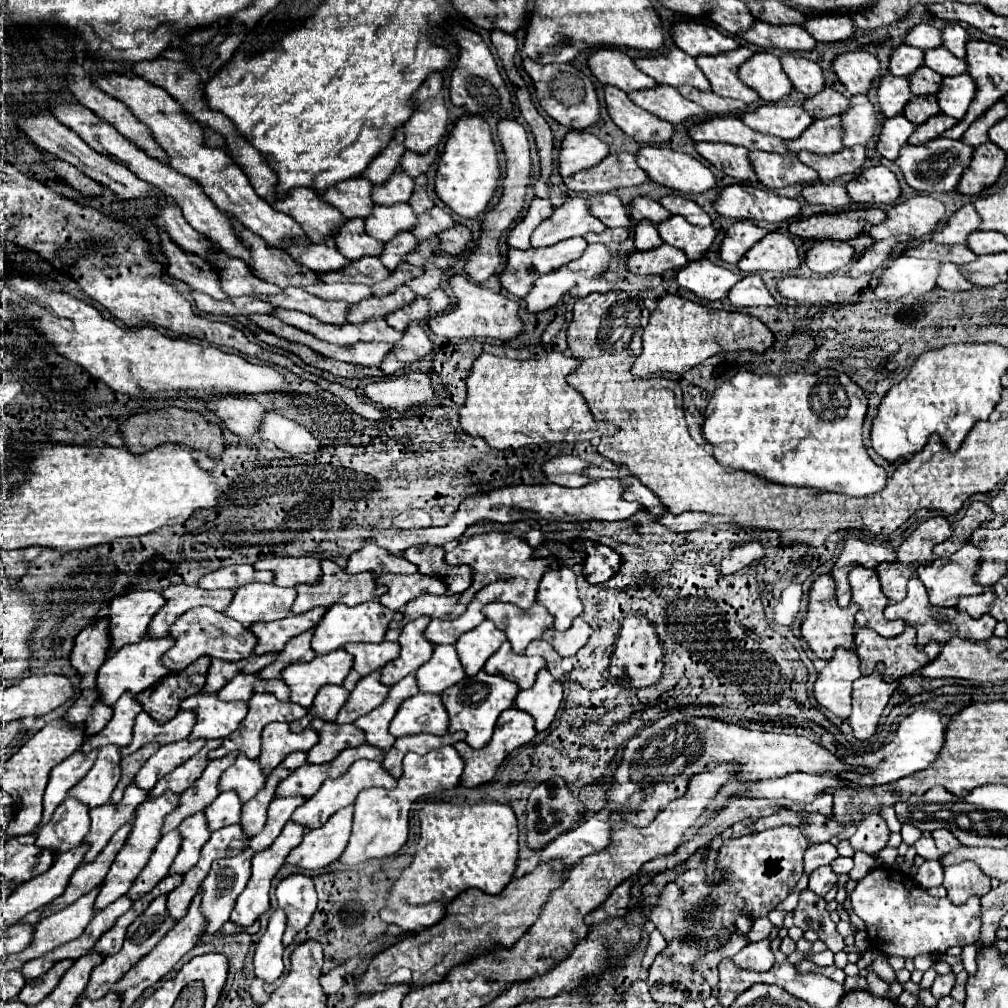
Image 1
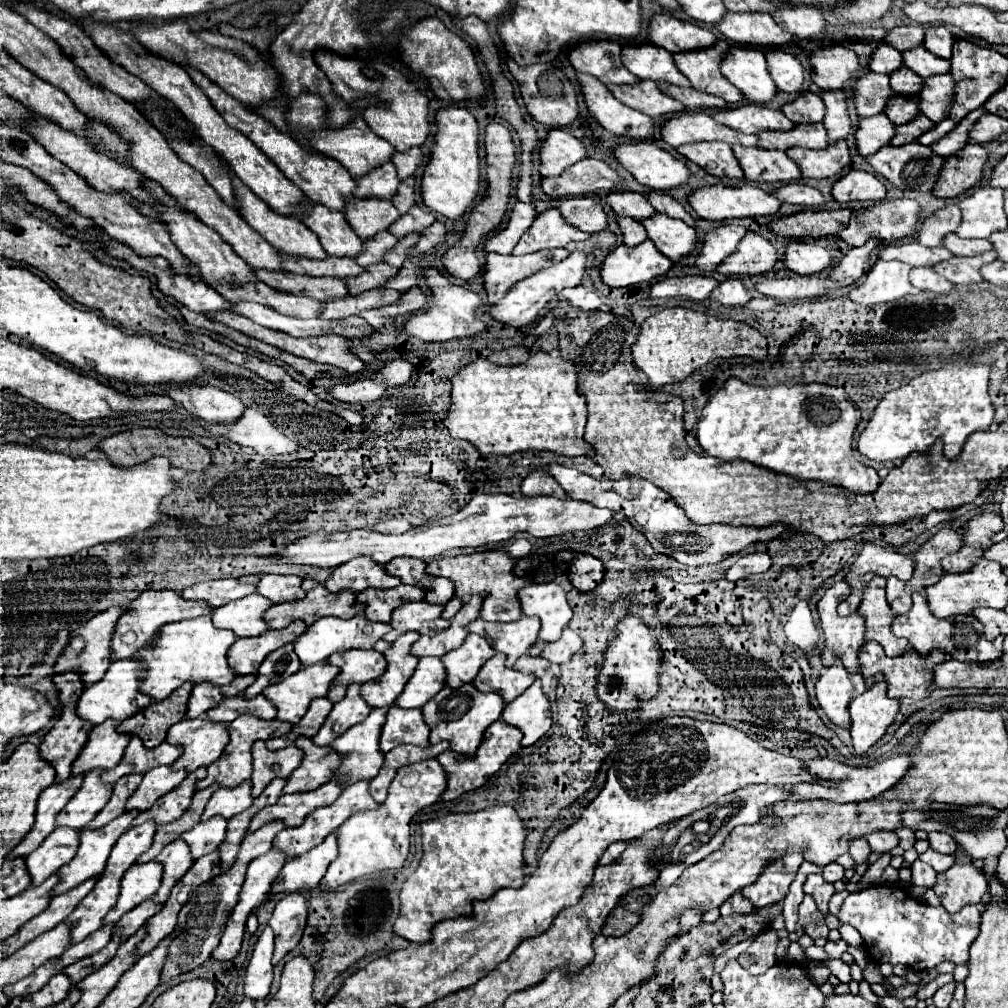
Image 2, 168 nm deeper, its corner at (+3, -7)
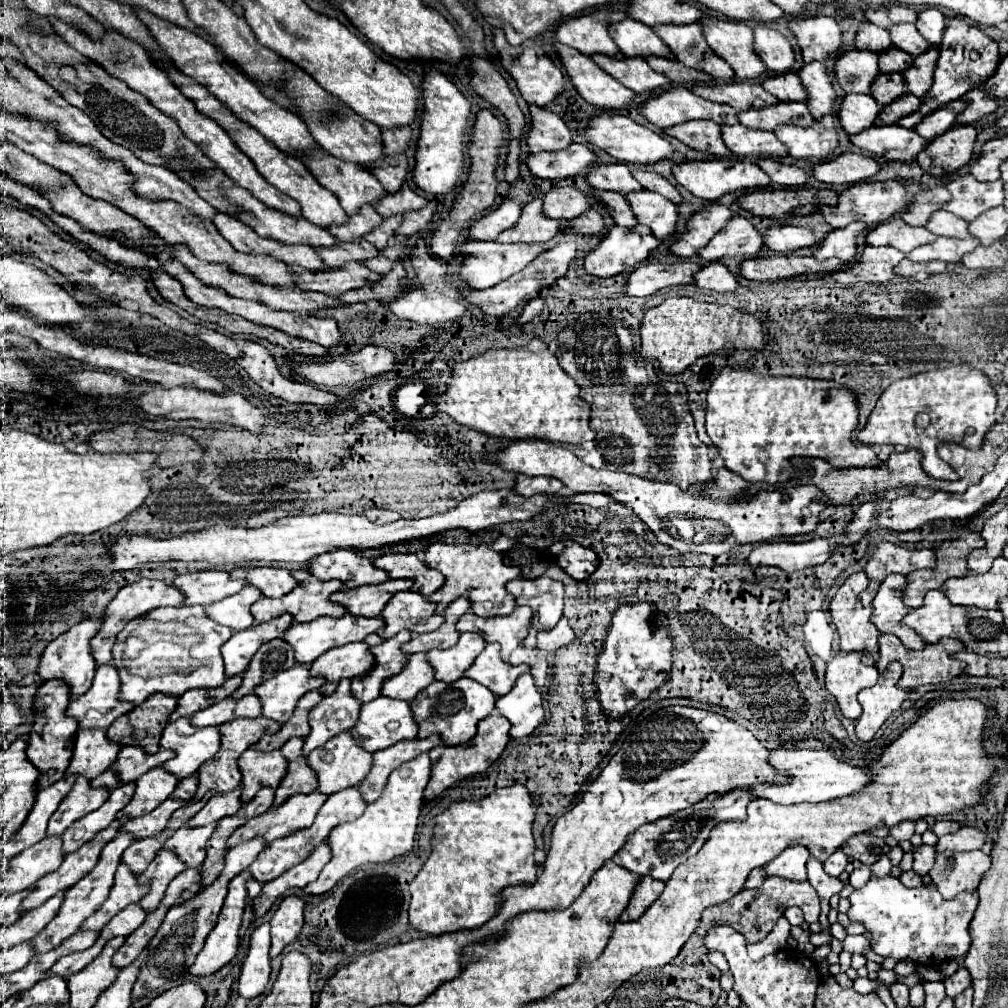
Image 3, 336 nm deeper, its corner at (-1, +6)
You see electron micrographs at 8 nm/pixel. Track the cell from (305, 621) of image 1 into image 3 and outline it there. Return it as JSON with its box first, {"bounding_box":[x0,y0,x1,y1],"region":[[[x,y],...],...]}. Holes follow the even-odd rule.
{"bounding_box":[221,615,293,677],"region":[[[281,615],[281,617],[275,617],[267,623],[263,623],[263,625],[255,625],[251,629],[233,633],[231,639],[221,647],[221,653],[225,659],[225,675],[227,677],[241,675],[247,669],[255,651],[263,643],[281,637],[289,629],[291,623],[293,623],[291,615]]]}

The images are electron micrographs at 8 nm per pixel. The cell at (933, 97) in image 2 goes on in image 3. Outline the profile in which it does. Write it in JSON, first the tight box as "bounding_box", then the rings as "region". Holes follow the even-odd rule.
{"bounding_box":[903,45,939,99],"region":[[[929,45],[929,49],[923,55],[915,57],[913,65],[903,71],[905,87],[919,99],[923,97],[923,93],[927,93],[927,89],[931,89],[931,73],[935,71],[937,57],[939,57],[937,47]]]}

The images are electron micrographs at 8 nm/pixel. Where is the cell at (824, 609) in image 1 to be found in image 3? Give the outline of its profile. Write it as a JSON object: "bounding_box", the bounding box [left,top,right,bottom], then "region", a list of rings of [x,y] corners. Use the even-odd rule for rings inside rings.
{"bounding_box":[831,573,881,653],"region":[[[853,573],[837,591],[831,601],[831,615],[833,623],[839,631],[839,641],[843,651],[867,651],[875,653],[879,649],[877,641],[881,633],[869,621],[871,611],[865,609],[859,601],[859,593],[865,591],[869,585],[867,575]]]}

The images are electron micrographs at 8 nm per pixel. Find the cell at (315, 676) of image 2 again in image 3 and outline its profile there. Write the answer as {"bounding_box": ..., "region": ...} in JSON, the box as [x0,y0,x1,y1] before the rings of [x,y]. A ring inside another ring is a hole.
{"bounding_box":[253,665,325,723],"region":[[[295,665],[257,685],[253,693],[261,699],[263,717],[287,723],[301,695],[319,689],[323,683],[325,681],[321,677],[311,677],[309,665]]]}

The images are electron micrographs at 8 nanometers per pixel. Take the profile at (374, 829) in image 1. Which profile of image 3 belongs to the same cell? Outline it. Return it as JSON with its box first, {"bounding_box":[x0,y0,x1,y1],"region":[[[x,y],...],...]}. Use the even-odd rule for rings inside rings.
{"bounding_box":[303,753,431,895],"region":[[[423,753],[415,757],[415,761],[403,763],[399,769],[395,769],[389,775],[389,781],[379,795],[379,799],[371,805],[367,805],[365,813],[355,819],[353,823],[339,825],[331,831],[327,837],[327,845],[331,849],[331,861],[323,867],[317,881],[307,885],[303,891],[307,895],[323,895],[327,893],[339,879],[343,879],[347,873],[351,873],[355,867],[365,863],[387,863],[395,857],[401,857],[413,849],[415,843],[415,827],[417,817],[423,805],[423,791],[427,787],[431,773],[431,761],[429,755]]]}

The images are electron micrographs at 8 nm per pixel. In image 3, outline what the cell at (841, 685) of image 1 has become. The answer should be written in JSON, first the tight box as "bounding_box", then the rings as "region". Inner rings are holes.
{"bounding_box":[825,653,879,719],"region":[[[841,653],[827,663],[825,687],[837,699],[841,713],[847,719],[859,719],[861,709],[857,693],[865,687],[875,685],[879,671],[861,663],[863,653]]]}

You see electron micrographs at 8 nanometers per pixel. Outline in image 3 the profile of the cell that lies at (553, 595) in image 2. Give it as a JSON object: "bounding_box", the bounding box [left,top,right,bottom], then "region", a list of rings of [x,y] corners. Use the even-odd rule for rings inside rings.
{"bounding_box":[507,575,563,631],"region":[[[545,575],[529,581],[529,579],[513,579],[509,581],[507,585],[507,593],[511,593],[515,597],[515,603],[517,605],[527,605],[533,609],[533,617],[531,617],[531,627],[535,631],[545,631],[545,629],[551,629],[557,625],[557,621],[561,619],[563,615],[563,585],[559,581],[553,581]]]}

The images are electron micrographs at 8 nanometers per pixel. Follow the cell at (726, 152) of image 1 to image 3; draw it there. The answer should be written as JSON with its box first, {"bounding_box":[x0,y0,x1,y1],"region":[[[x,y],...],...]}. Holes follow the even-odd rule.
{"bounding_box":[665,119,729,157],"region":[[[693,119],[681,125],[667,127],[665,133],[669,137],[677,137],[681,143],[685,143],[691,149],[705,151],[715,157],[729,155],[729,149],[723,145],[723,139],[721,139],[721,127],[715,121]]]}

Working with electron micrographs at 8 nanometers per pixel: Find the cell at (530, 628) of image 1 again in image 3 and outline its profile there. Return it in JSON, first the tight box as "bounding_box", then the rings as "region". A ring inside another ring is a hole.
{"bounding_box":[457,607,531,661],"region":[[[515,607],[515,611],[507,617],[479,617],[475,613],[465,613],[457,621],[459,633],[475,631],[481,633],[487,643],[499,643],[501,645],[501,659],[507,661],[511,651],[521,645],[521,641],[527,637],[531,625],[531,609],[527,607]]]}

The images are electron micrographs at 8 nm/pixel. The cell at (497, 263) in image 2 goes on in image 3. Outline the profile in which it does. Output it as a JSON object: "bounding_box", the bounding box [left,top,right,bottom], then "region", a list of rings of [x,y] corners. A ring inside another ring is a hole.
{"bounding_box":[457,241,543,289],"region":[[[465,241],[459,247],[459,253],[463,255],[463,263],[457,275],[471,289],[487,289],[487,287],[493,287],[495,283],[501,283],[503,279],[509,279],[513,273],[519,273],[541,251],[543,251],[543,245],[519,245],[519,243],[505,245],[495,241]]]}

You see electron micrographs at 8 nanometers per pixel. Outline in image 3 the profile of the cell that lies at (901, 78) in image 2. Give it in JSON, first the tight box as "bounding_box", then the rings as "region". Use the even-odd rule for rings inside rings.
{"bounding_box":[879,47,913,73],"region":[[[889,47],[885,51],[879,53],[879,69],[881,73],[903,73],[903,69],[907,69],[907,65],[911,65],[913,57],[903,53],[901,49]]]}

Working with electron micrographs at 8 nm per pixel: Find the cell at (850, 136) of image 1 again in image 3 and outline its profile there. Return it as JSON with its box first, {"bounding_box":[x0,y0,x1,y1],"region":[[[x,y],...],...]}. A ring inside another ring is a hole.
{"bounding_box":[797,61,835,119],"region":[[[813,61],[813,63],[805,63],[799,71],[797,71],[805,91],[807,91],[807,97],[805,97],[805,103],[811,111],[811,115],[815,119],[821,119],[823,115],[831,113],[833,111],[833,105],[835,105],[835,89],[833,89],[833,83],[825,71],[825,65],[819,63],[819,61]]]}

